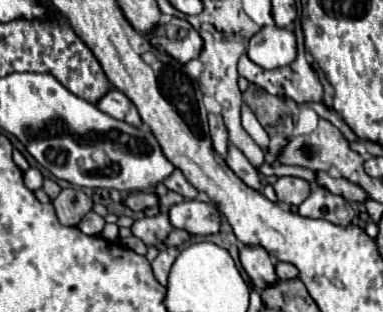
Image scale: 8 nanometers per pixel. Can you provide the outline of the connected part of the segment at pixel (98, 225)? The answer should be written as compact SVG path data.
M93 210L91 212L87 212L85 216L83 216L83 220L79 222L79 230L83 232L83 234L99 234L101 230L103 230L103 226L105 226L105 220L99 216L99 214L95 214Z

